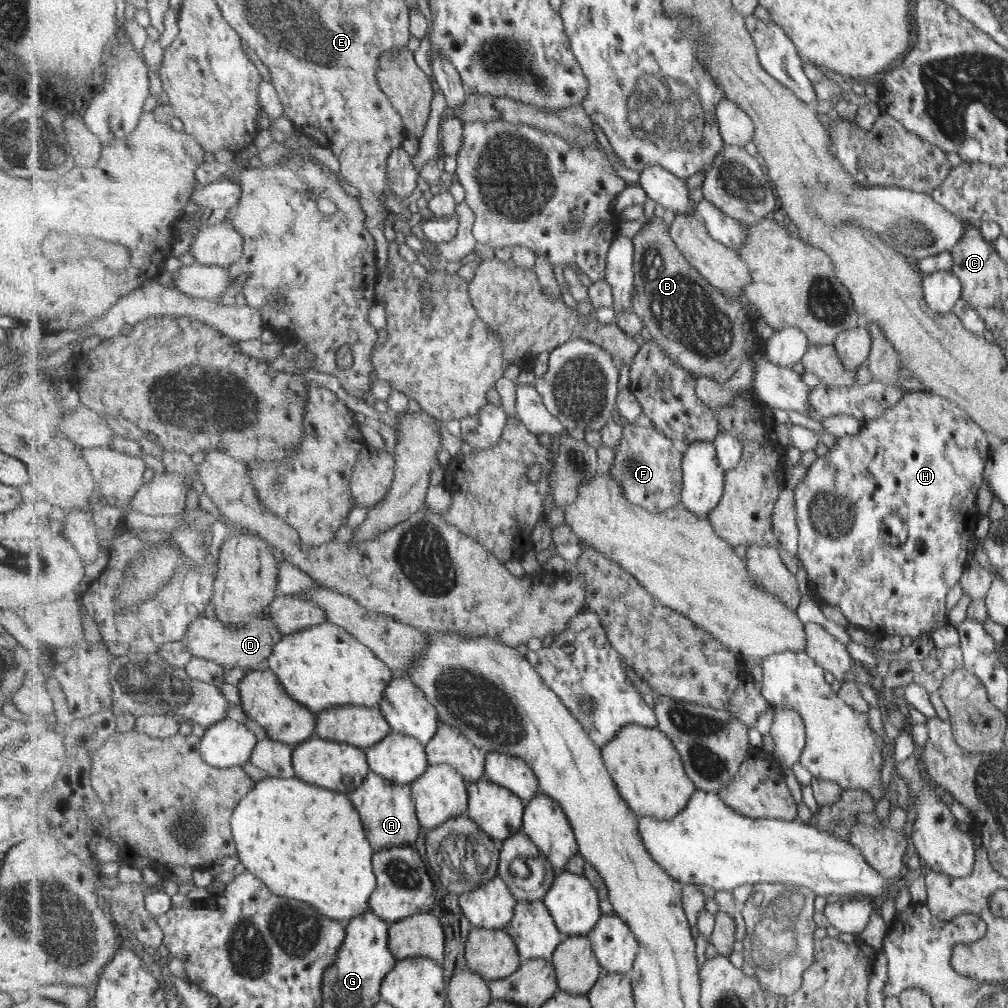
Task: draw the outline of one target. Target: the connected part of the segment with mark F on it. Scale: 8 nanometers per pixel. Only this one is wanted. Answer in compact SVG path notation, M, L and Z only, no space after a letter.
M624 422L623 438L614 451L614 461L609 470L615 480L621 482L625 496L633 504L655 513L671 513L673 506L681 503L681 492L684 491L684 453L677 450L672 438L645 423Z

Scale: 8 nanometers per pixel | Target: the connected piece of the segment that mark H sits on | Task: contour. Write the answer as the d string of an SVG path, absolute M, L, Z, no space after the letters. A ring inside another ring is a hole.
M927 390L909 391L898 402L887 408L879 417L863 424L857 435L838 437L837 444L829 453L819 457L808 468L808 474L795 491L795 508L799 527L799 550L797 556L803 560L811 588L818 600L825 600L834 607L838 607L848 622L862 627L875 636L900 636L917 639L919 634L934 632L937 628L947 624L945 620L945 594L947 590L958 582L963 564L973 550L973 530L976 530L977 508L975 508L975 492L982 483L981 472L987 464L987 442L980 425L969 418L968 413L952 401L929 393ZM885 516L897 516L905 528L905 540L897 547L891 547L885 542L881 534L881 522Z

